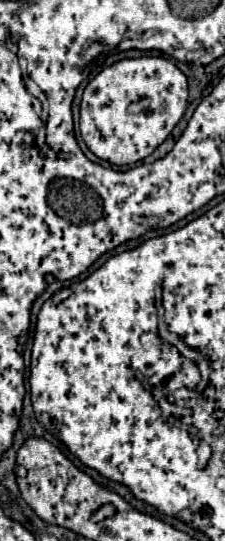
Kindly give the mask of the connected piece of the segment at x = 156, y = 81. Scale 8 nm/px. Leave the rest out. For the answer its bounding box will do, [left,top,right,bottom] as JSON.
[81,57,187,165]

